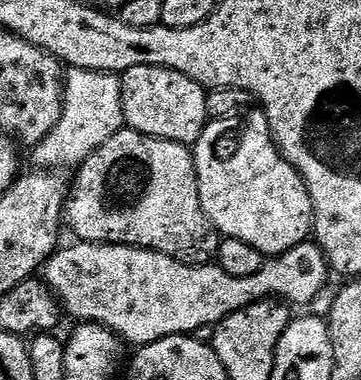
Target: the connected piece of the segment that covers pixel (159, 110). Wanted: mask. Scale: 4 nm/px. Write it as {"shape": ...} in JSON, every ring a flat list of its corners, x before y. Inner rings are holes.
{"shape":[[129,67,121,74,121,107,126,128,157,139,194,146,207,126,208,90,193,79,165,67]]}

